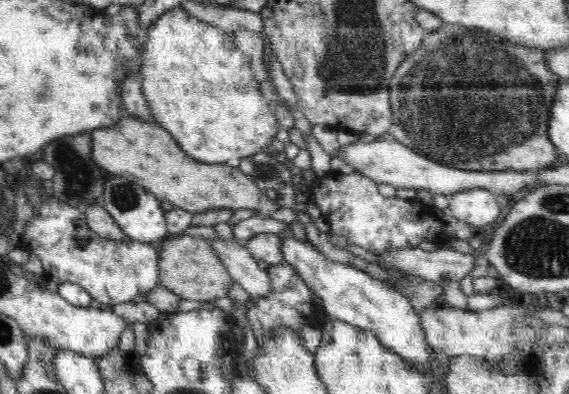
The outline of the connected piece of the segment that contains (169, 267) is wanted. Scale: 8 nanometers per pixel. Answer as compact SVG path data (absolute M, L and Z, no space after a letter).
M170 236L158 244L158 251L158 286L170 289L181 299L214 301L216 298L226 297L235 283L215 248L211 248L209 241L201 236Z

